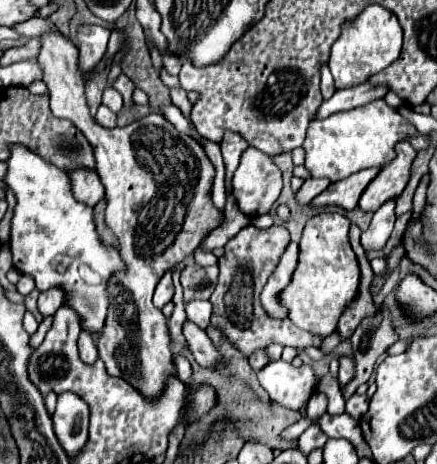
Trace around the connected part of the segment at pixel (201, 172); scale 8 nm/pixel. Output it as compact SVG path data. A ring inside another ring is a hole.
M44 33L42 35L42 51L38 55L38 63L44 69L44 83L50 89L50 109L60 119L70 119L92 143L94 157L98 161L98 177L106 187L106 225L114 231L120 245L118 251L126 263L126 269L118 273L108 283L110 293L110 311L104 325L102 335L98 337L98 353L106 365L110 375L126 379L132 387L138 387L146 399L154 399L162 395L162 387L166 385L166 375L176 375L174 353L170 349L170 333L166 327L166 317L160 309L152 305L152 293L162 275L184 261L192 251L202 243L202 239L222 223L222 213L214 207L210 199L210 185L214 179L214 165L192 137L178 133L160 113L150 113L126 127L106 129L94 121L88 111L86 95L84 95L84 75L78 71L78 49L70 39L62 33ZM154 197L162 197L162 207L140 209L148 205Z

